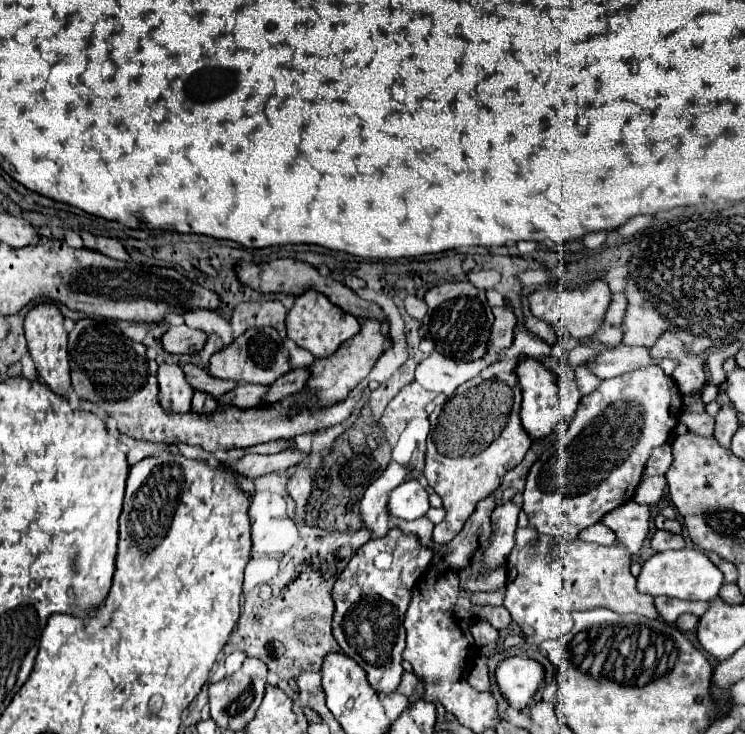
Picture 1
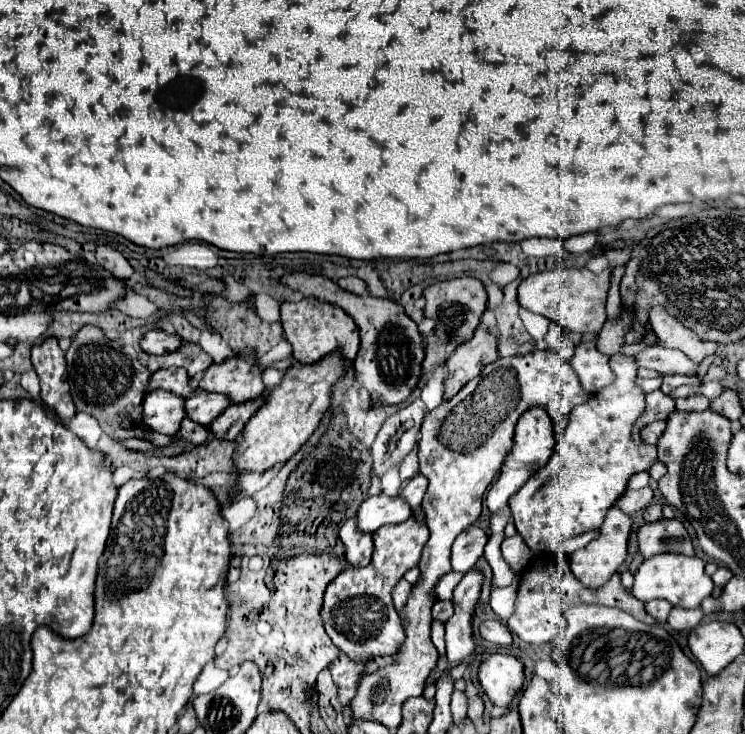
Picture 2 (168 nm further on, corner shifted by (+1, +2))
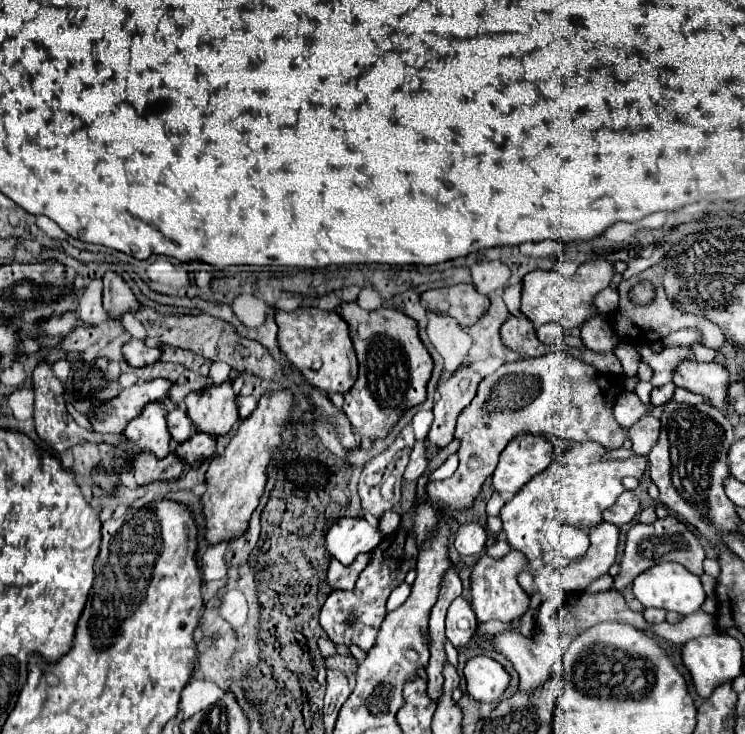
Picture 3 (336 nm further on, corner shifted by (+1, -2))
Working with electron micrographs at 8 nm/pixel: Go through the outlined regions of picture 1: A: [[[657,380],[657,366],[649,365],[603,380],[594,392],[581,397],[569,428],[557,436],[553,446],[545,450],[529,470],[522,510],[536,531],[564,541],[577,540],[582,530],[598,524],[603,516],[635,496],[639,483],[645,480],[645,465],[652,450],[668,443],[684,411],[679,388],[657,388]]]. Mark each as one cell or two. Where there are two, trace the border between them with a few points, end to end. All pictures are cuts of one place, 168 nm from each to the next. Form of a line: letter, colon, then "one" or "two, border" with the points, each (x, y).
A: one

